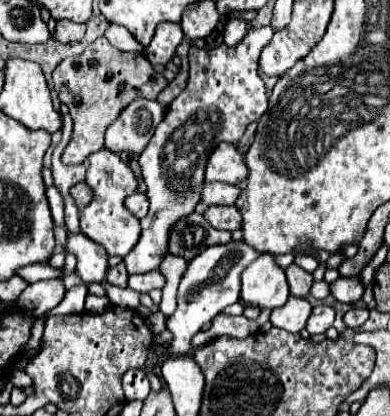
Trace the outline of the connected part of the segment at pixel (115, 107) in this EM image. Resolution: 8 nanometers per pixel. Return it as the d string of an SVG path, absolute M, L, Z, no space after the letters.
M99 37L81 55L63 59L53 71L53 83L61 103L69 107L73 119L73 135L61 161L65 165L77 165L83 163L87 155L103 149L105 127L117 119L127 103L137 97L157 99L161 89L167 85L167 79L145 59L143 53L119 51L105 37Z

